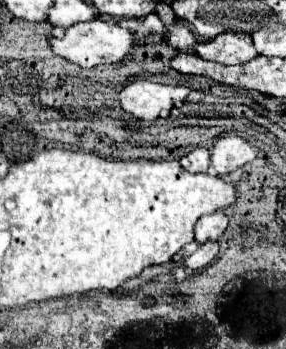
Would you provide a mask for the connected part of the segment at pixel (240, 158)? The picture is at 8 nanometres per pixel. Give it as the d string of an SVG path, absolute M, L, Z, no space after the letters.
M221 136L215 140L211 150L211 166L217 170L217 174L233 172L255 158L257 150L239 136Z

